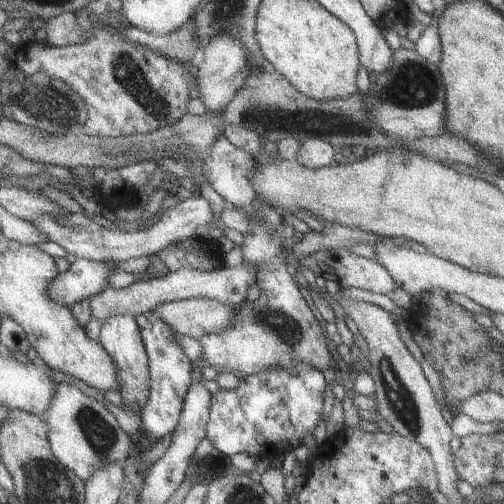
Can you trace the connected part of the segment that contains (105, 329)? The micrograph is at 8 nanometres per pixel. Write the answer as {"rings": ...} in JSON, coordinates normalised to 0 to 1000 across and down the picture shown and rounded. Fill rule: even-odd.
{"rings":[[[220,623],[204,635],[200,653],[196,655],[196,683],[204,694],[212,698],[212,706],[224,718],[228,730],[228,746],[232,746],[232,762],[236,762],[234,780],[240,784],[240,802],[244,813],[260,813],[264,821],[276,821],[280,810],[292,798],[292,782],[296,782],[298,754],[294,734],[294,714],[288,702],[284,681],[272,645],[268,643],[268,629]]]}

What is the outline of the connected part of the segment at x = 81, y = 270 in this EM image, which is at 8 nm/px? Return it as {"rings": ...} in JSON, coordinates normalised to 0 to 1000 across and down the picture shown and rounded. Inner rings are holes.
{"rings":[[[151,512],[129,540],[115,540],[113,550],[93,567],[93,587],[117,607],[141,615],[149,599],[200,579],[220,542],[226,540],[204,520]]]}

